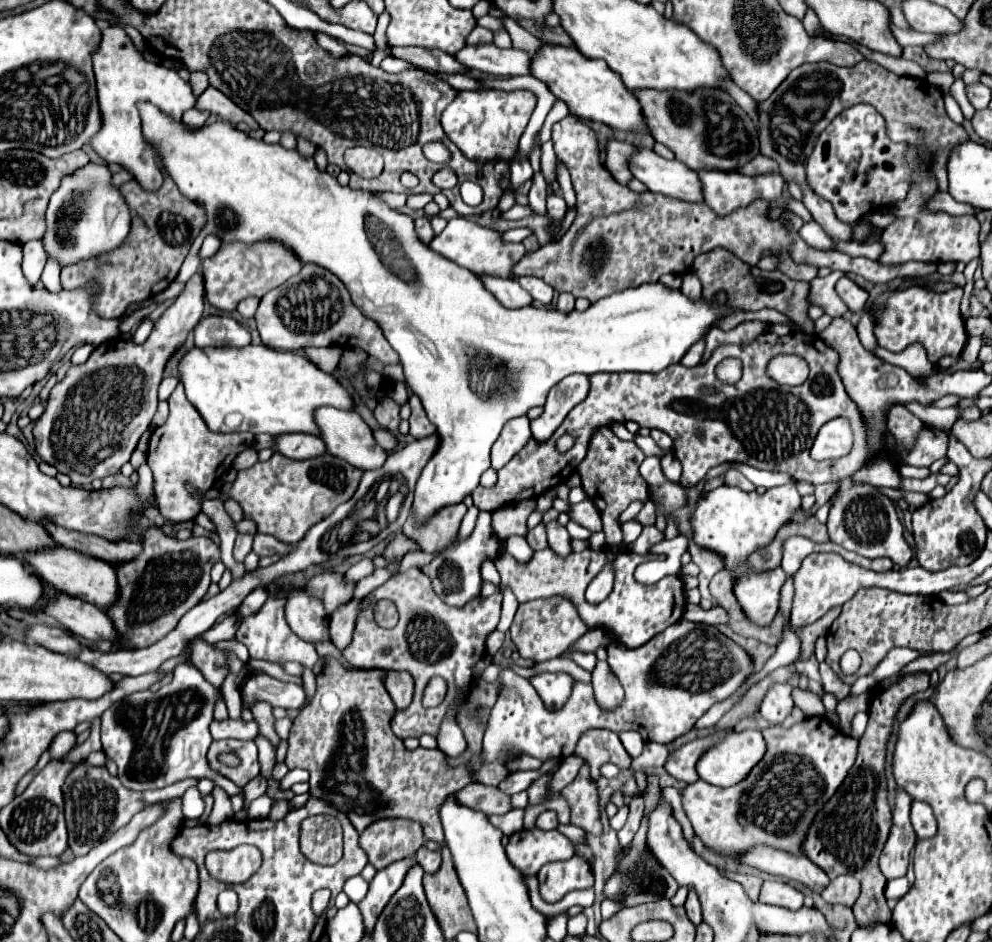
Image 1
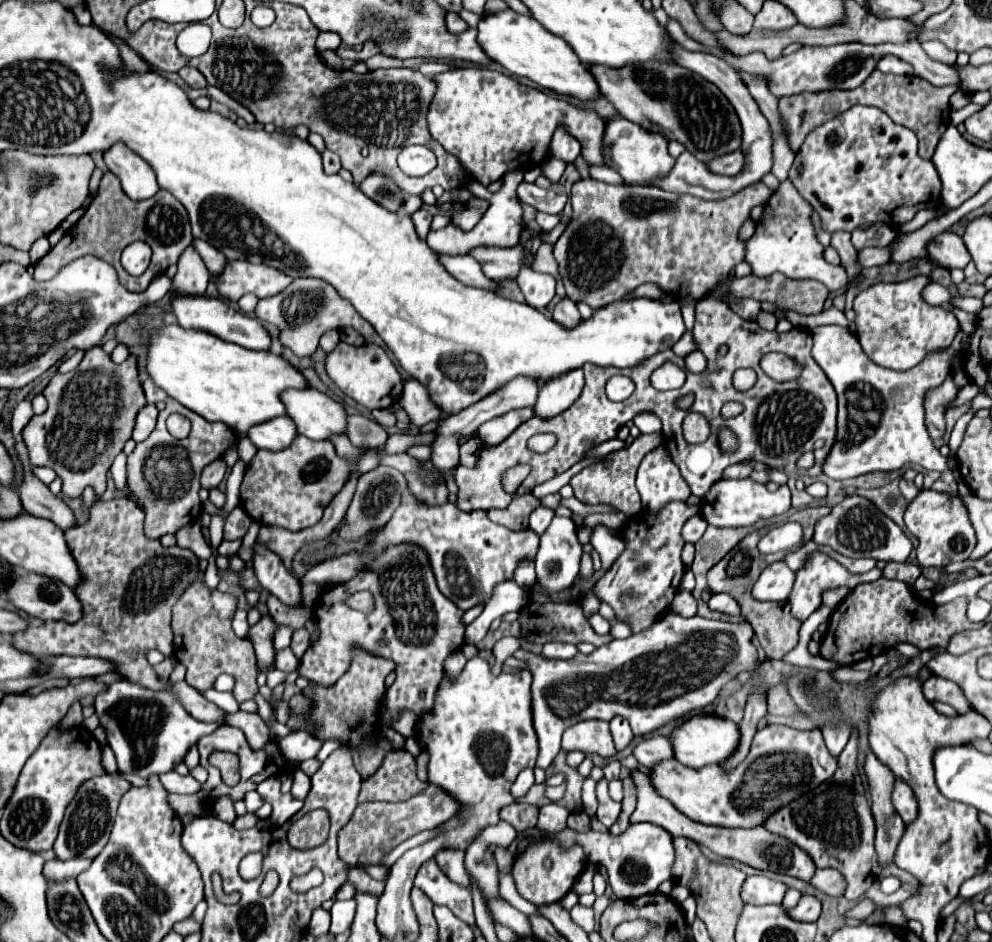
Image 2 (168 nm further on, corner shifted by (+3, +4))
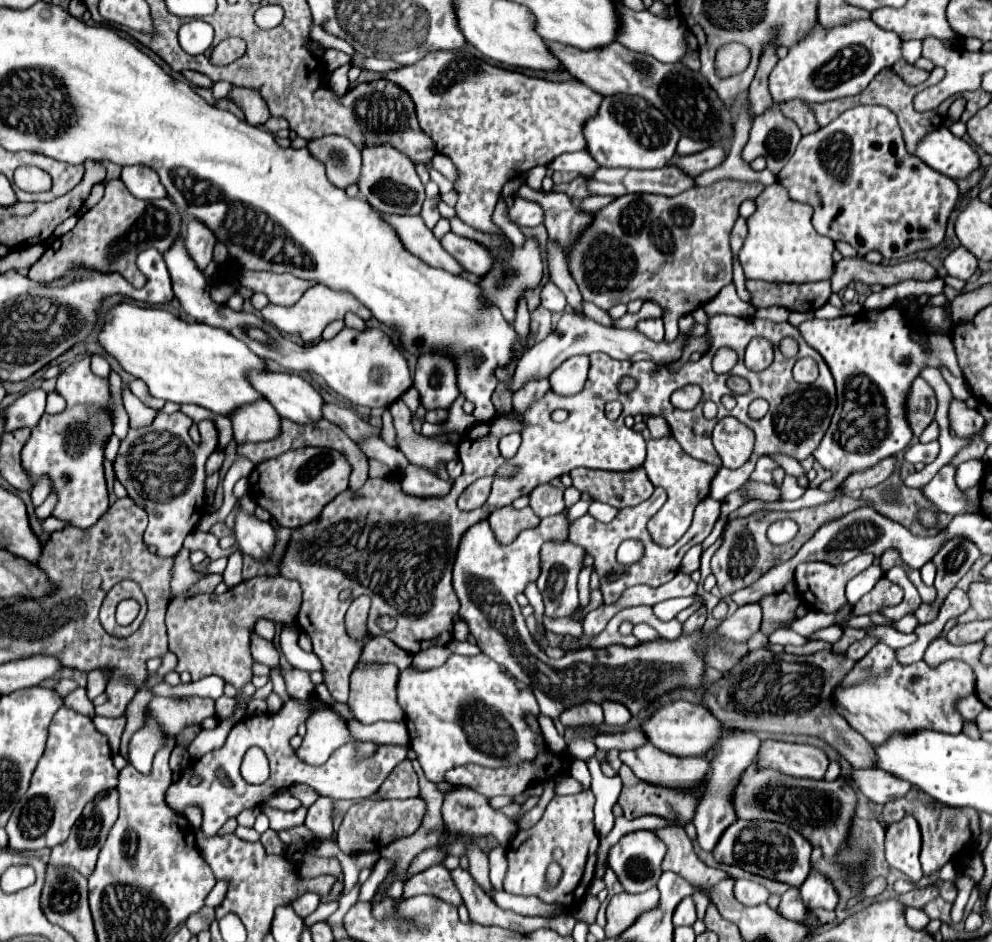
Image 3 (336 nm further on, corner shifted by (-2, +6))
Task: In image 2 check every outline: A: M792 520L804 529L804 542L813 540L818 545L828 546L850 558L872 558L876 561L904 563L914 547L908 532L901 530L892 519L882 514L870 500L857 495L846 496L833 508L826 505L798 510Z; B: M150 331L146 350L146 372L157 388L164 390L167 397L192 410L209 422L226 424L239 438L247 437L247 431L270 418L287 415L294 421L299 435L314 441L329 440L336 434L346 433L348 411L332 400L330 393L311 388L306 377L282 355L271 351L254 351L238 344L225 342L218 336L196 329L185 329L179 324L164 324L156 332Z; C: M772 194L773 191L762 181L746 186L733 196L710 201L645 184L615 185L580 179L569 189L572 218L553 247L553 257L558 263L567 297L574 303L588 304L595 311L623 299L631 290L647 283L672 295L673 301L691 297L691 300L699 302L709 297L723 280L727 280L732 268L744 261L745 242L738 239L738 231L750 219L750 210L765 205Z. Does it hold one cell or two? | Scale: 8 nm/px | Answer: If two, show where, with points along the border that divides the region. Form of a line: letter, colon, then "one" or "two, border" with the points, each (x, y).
A: two, border (831, 508), (814, 525), (811, 539)
B: two, border (308, 386), (300, 388), (289, 387), (279, 395), (286, 414)
C: one

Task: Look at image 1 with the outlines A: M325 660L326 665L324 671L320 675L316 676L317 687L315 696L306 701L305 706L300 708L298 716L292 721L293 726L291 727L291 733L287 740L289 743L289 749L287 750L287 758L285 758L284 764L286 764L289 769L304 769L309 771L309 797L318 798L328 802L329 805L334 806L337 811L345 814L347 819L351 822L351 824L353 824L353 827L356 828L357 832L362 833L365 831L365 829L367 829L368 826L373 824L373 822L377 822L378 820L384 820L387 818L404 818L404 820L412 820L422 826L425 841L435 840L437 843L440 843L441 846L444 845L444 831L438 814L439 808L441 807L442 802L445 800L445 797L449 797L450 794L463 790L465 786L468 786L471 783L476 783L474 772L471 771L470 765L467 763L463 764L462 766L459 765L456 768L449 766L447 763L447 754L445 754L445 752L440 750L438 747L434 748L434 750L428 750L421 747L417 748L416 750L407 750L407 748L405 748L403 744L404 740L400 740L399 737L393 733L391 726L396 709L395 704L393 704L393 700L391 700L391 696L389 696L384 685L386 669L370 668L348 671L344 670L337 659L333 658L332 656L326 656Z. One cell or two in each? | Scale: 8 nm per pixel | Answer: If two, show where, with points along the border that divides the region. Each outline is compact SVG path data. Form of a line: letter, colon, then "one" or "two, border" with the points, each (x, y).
A: one

